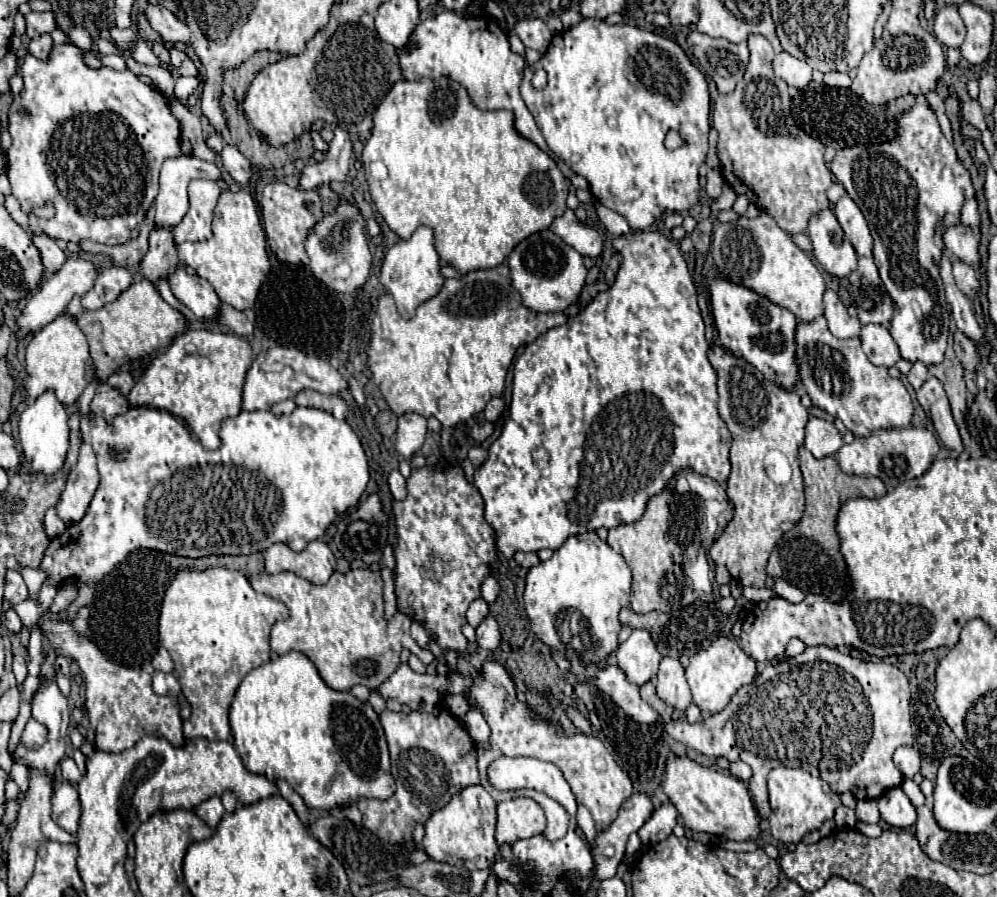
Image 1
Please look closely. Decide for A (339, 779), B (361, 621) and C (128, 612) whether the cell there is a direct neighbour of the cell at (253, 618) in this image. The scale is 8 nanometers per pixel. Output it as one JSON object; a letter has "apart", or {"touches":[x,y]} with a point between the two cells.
{"A":{"touches":[237,690]},"B":{"touches":[276,621]},"C":{"touches":[196,570]}}

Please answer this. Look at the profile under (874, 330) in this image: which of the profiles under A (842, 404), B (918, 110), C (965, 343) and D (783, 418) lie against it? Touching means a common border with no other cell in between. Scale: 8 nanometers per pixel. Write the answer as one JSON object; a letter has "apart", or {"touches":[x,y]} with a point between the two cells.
{"A":{"touches":[868,357]},"B":{"touches":[895,342]},"C":"apart","D":"apart"}

